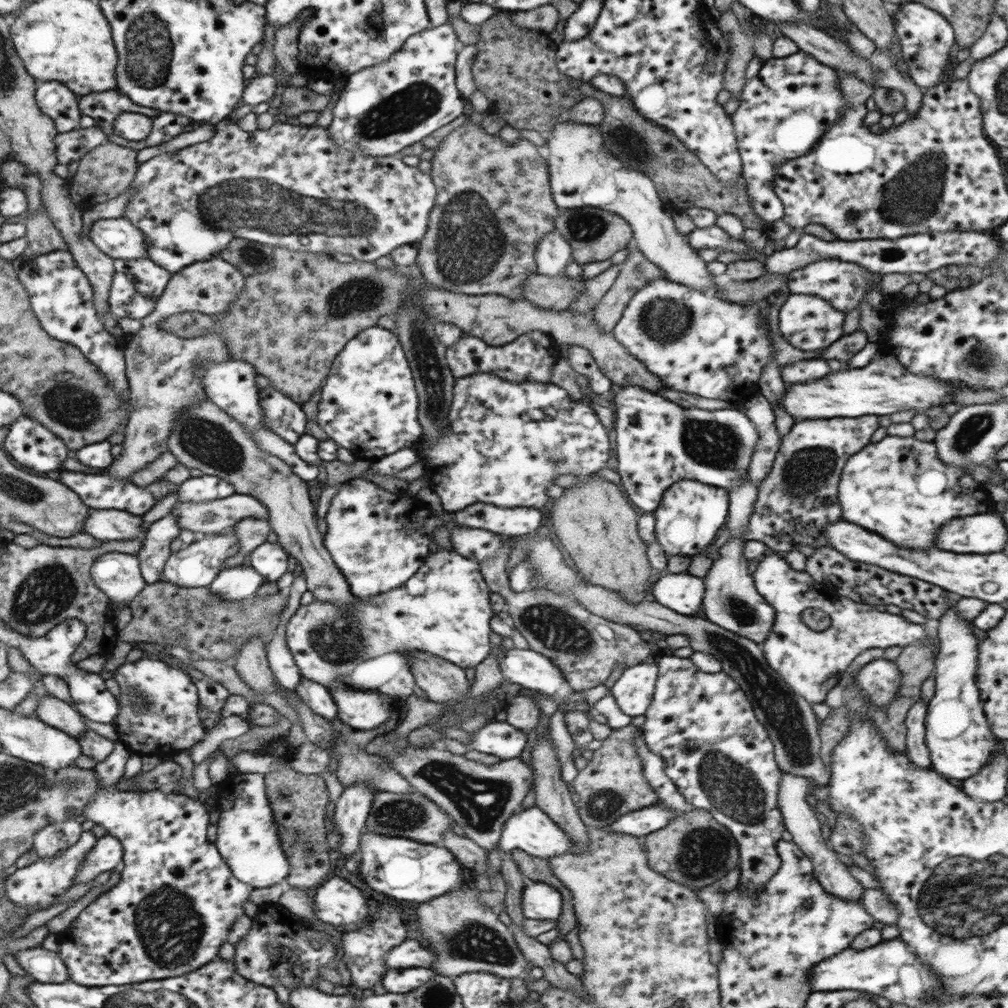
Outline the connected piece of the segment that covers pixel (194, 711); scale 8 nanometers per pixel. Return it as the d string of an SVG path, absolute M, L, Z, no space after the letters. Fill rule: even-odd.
M142 658L138 661L126 661L115 672L112 673L112 679L118 682L120 687L119 714L112 723L119 735L118 741L124 743L131 752L137 754L156 755L161 759L168 759L174 753L193 747L205 736L202 720L198 718L199 701L197 687L195 682L181 669L169 666L160 659ZM130 688L137 688L144 698L148 700L149 707L144 714L134 711L131 696L128 694Z

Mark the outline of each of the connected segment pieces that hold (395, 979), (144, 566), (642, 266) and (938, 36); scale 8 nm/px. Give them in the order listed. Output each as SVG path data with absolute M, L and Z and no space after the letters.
M399 968L388 969L384 974L382 983L388 993L406 994L411 990L418 989L424 982L428 982L437 974L431 968Z
M172 514L155 521L144 534L144 545L137 554L142 576L148 585L160 581L164 564L171 555L170 544L180 536L178 522Z
M637 247L630 248L626 260L618 265L619 273L614 284L607 290L606 294L602 296L600 303L595 307L593 311L594 322L600 330L605 332L613 332L613 328L616 326L617 322L620 320L626 306L629 301L637 294L643 286L648 285L650 281L658 279L660 277L666 277L660 266L656 266L653 262L650 262Z
M919 2L904 3L896 11L895 29L902 45L902 57L908 63L908 72L920 88L936 86L948 64L950 48L954 45L955 34L948 19L942 18L938 11Z

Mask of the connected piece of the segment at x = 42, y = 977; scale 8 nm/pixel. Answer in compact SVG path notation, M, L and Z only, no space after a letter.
M42 946L18 951L17 962L36 981L61 983L68 981L68 968L58 952Z

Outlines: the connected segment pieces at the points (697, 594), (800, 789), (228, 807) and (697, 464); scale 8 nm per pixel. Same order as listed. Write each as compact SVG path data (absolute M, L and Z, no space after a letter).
M666 572L650 588L655 601L684 616L700 614L705 593L702 578L689 572L672 574Z
M783 772L783 778L778 795L778 809L782 813L785 829L793 836L793 841L798 848L808 856L813 864L814 876L816 876L820 886L828 894L836 896L836 898L846 899L846 902L860 902L864 886L856 879L846 864L840 861L840 857L836 855L836 851L832 851L829 844L822 836L822 828L820 822L808 802L808 798L813 794L815 782L805 777L794 777L793 775Z
M236 773L229 776L227 782L232 785L232 794L228 794L226 801L220 803L220 812L217 822L216 842L218 850L221 850L225 862L232 868L233 874L242 882L254 888L268 888L282 882L290 872L290 865L286 854L282 851L282 841L278 827L274 823L274 813L270 807L268 786L265 783L265 776L259 773Z
M639 386L622 387L614 397L616 406L615 421L616 447L618 454L617 472L626 489L627 496L635 506L645 512L654 512L662 500L663 494L681 480L694 480L704 485L723 488L728 491L738 485L746 475L754 456L760 432L744 411L736 408L704 410L695 407L684 408L658 392Z

